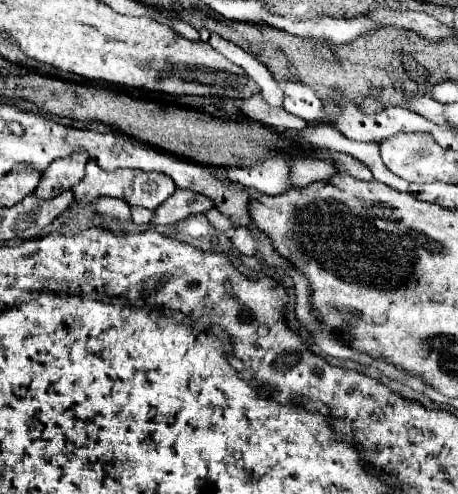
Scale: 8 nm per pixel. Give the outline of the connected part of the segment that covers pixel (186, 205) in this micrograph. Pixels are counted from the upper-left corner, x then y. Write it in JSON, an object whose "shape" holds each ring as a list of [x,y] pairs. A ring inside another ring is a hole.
{"shape":[[[175,190],[173,196],[169,196],[153,214],[151,226],[157,224],[175,224],[179,220],[185,220],[187,216],[207,212],[213,208],[213,202],[209,198],[201,198],[201,194],[189,194],[187,190]]]}

